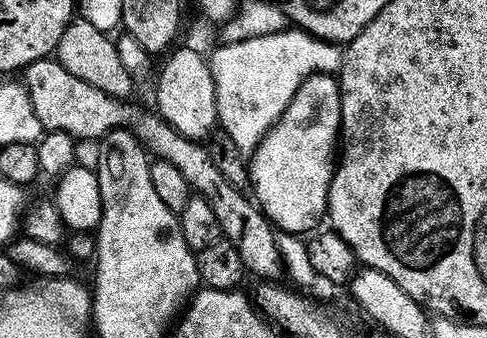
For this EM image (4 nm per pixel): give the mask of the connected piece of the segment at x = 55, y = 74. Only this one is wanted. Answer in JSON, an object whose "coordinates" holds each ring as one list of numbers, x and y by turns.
{"coordinates":[[55,57,39,59,25,67,22,82,45,132,65,131,76,141,99,141,106,132,113,131,116,127,127,127,133,131,136,138,143,143,145,151,155,158,170,161,170,165,175,165,182,172,182,177,186,177,189,188,209,202,210,209,214,209,214,217,218,217,221,236,229,239,234,249,238,249,245,272,252,274,253,271,257,275,255,278,260,281,280,279,278,277,284,270,277,230,241,188,230,185,230,181,226,181,226,177,218,173,214,161,210,161,208,156,208,147,203,142,183,136,164,117,151,110,139,111,138,108,131,107,131,102,115,99,102,89,94,89,94,85,86,85,86,81,66,73,66,69]]}

